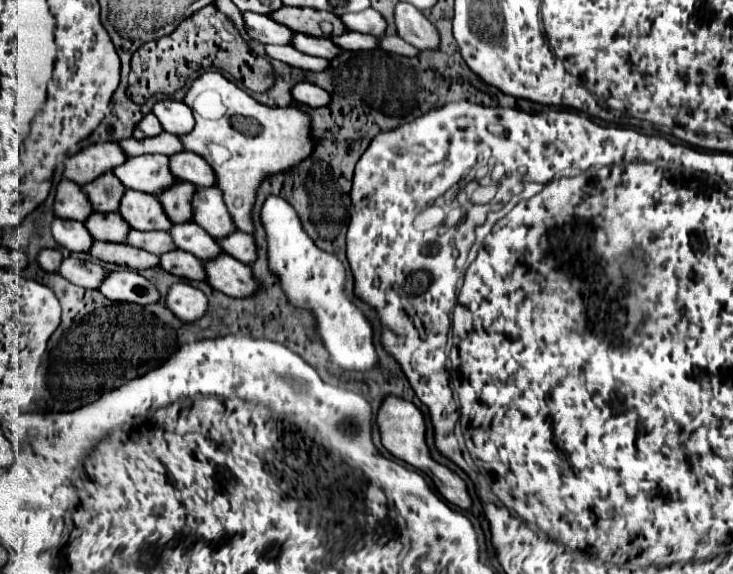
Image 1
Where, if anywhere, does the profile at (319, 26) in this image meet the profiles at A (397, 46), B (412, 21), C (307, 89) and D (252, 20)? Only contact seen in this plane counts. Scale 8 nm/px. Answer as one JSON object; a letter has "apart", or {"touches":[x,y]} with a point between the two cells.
{"A":"apart","B":"apart","C":"apart","D":{"touches":[280,23]}}

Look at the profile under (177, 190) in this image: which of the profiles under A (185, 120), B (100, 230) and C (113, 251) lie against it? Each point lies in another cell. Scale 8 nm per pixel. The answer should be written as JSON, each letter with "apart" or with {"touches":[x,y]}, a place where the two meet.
{"A":"apart","B":"apart","C":"apart"}

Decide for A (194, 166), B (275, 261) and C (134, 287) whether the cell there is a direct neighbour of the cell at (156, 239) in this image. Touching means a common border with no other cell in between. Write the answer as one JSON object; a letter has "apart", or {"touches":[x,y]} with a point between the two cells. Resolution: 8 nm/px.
{"A":"apart","B":"apart","C":"apart"}

